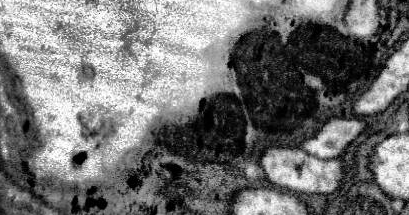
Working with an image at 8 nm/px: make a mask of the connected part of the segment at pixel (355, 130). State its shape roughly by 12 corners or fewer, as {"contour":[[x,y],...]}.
{"contour":[[331,118],[301,148],[317,158],[339,158],[367,124]]}

